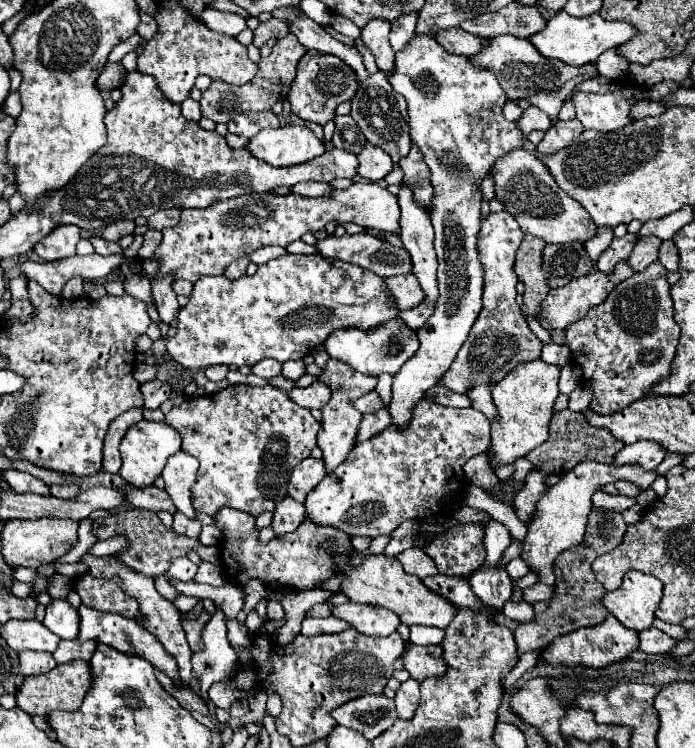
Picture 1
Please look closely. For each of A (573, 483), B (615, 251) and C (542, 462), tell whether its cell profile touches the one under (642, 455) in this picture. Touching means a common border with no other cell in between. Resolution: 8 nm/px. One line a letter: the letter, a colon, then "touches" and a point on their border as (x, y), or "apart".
A: touches (633, 465)
B: apart
C: touches (616, 452)

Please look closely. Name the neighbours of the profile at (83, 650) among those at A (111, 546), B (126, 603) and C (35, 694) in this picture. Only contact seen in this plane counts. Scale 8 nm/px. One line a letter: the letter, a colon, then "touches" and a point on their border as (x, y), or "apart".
A: apart
B: apart
C: touches (73, 660)

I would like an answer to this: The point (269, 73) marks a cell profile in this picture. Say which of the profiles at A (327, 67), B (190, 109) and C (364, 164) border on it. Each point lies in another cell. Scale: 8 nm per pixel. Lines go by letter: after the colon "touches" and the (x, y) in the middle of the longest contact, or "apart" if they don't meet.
A: touches (296, 72)
B: touches (200, 109)
C: apart

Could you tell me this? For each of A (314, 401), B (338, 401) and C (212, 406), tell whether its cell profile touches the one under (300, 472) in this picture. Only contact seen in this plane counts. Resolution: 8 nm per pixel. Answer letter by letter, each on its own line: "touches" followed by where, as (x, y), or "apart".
A: apart
B: touches (324, 464)
C: touches (291, 473)

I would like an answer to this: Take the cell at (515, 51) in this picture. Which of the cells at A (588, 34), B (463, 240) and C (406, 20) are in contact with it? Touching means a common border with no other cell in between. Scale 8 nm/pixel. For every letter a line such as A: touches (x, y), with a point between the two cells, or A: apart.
A: touches (557, 58)
B: touches (493, 74)
C: apart

